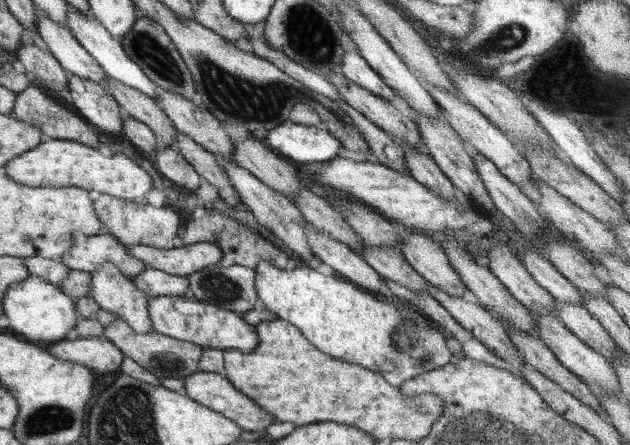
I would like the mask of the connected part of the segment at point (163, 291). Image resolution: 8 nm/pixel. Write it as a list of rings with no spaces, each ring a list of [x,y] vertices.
[[[146,268],[142,273],[133,277],[132,282],[150,297],[189,295],[190,286],[188,286],[186,276],[169,274],[159,269]]]

